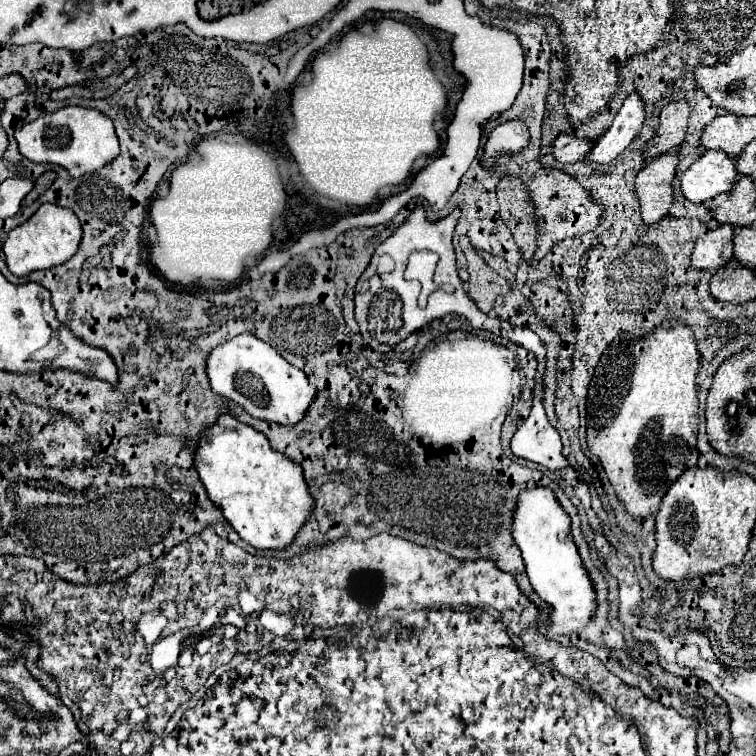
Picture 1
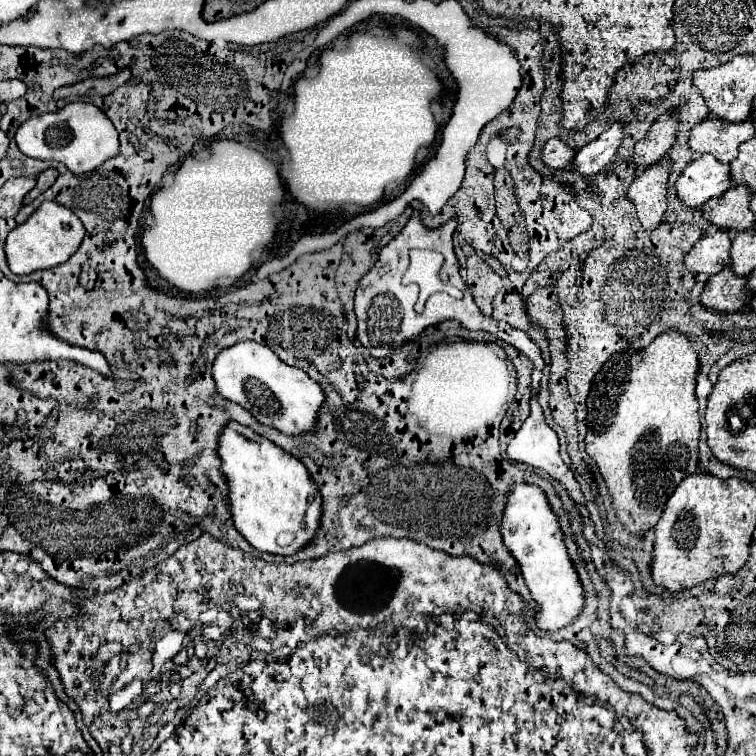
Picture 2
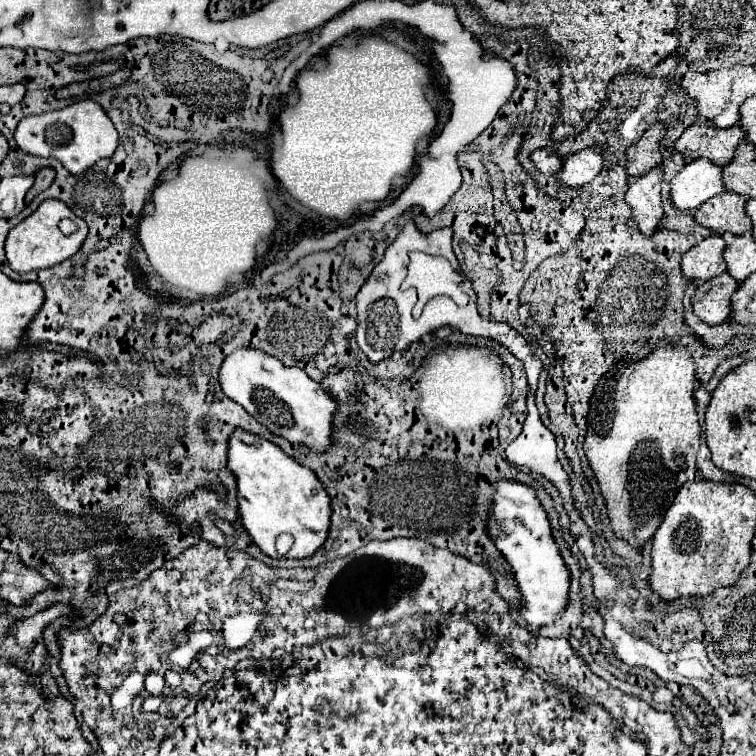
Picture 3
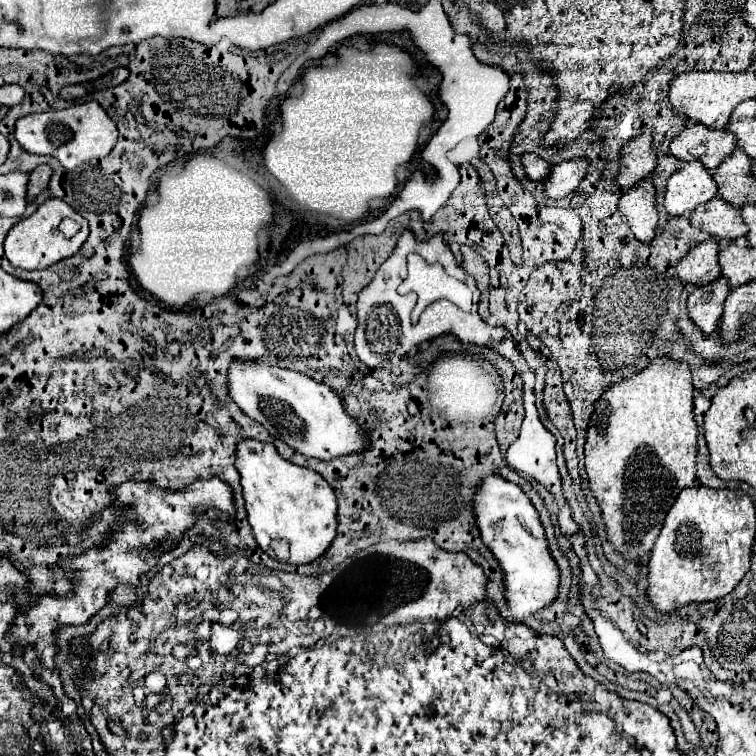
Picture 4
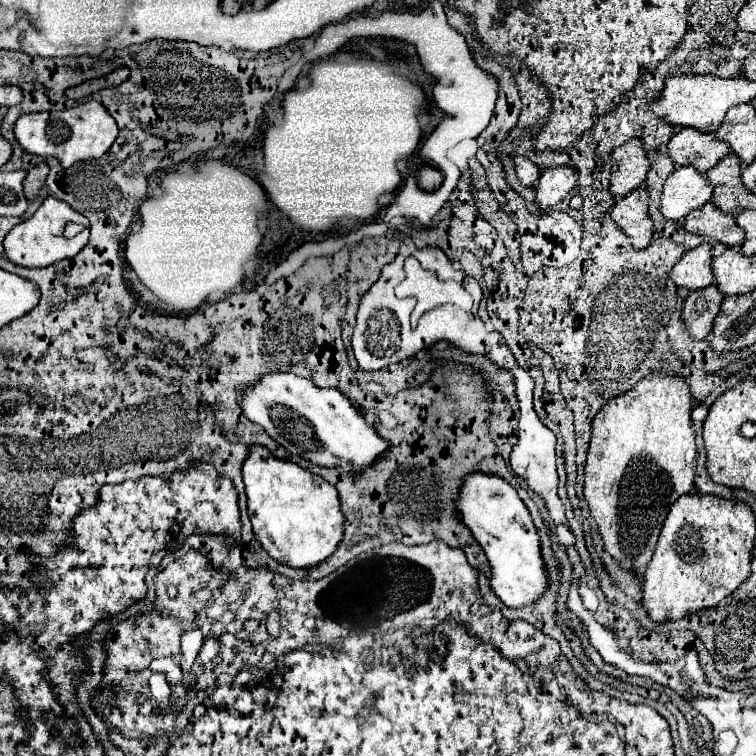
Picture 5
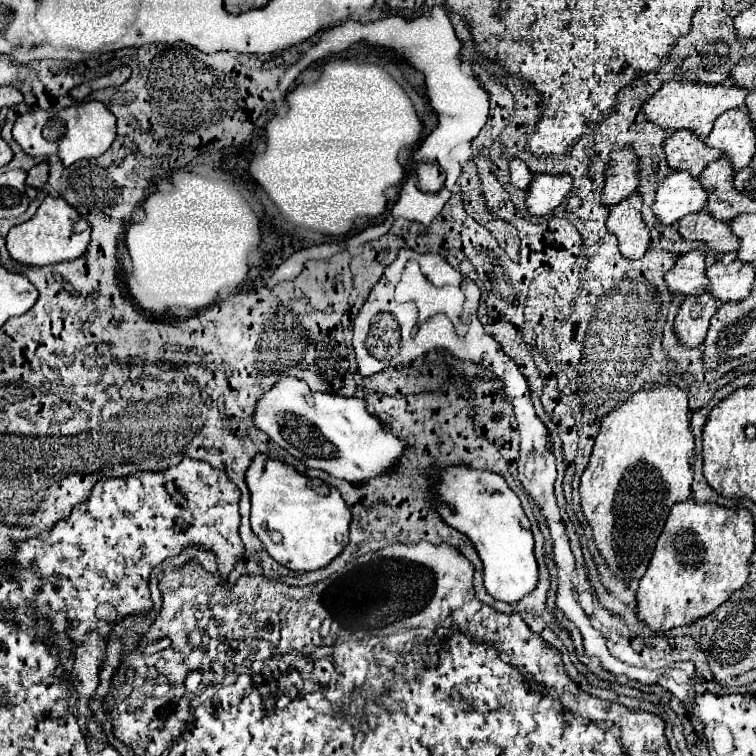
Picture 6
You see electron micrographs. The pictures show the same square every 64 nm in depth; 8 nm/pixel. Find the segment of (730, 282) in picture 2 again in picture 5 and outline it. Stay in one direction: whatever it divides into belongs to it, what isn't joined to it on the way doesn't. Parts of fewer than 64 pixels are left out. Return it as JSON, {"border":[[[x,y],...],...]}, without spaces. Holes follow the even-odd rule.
{"border":[[[708,286],[704,290],[690,292],[690,296],[684,300],[682,322],[692,340],[708,338],[712,332],[712,320],[716,318],[716,312],[720,312],[722,298],[724,296],[716,290],[716,286]]]}

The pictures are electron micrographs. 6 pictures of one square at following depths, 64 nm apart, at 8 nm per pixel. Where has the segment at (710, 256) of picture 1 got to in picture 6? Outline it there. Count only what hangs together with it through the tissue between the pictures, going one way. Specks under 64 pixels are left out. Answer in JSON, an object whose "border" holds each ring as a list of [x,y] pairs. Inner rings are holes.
{"border":[[[694,250],[678,256],[676,264],[664,274],[664,282],[672,294],[698,296],[708,290],[704,252]]]}

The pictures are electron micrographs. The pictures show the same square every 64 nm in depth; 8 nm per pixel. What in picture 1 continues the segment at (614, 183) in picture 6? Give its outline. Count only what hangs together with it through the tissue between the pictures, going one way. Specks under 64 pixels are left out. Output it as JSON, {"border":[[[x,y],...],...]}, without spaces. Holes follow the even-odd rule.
{"border":[[[686,100],[666,104],[660,114],[660,126],[656,128],[654,138],[644,144],[642,156],[648,160],[676,148],[676,144],[680,144],[686,136],[688,114],[690,114],[690,106]]]}

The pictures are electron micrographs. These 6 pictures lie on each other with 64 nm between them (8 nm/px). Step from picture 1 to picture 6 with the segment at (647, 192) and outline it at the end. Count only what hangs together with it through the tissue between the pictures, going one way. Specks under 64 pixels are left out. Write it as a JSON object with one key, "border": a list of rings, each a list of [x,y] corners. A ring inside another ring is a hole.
{"border":[[[632,194],[620,204],[608,208],[610,214],[606,220],[606,228],[610,234],[616,236],[620,254],[630,260],[642,258],[650,246],[650,232],[642,222],[640,206],[642,206],[640,194]]]}

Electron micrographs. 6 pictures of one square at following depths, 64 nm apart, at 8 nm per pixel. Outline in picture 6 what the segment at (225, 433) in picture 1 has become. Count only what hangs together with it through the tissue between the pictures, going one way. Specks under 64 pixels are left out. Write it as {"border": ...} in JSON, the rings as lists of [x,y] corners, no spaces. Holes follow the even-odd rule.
{"border":[[[256,456],[246,472],[246,484],[250,488],[252,496],[252,512],[250,512],[250,522],[252,522],[252,532],[264,542],[266,552],[282,566],[294,570],[294,572],[312,572],[328,566],[350,542],[348,540],[348,528],[350,528],[350,508],[344,504],[340,492],[336,488],[328,488],[328,494],[320,494],[318,488],[324,486],[320,480],[310,480],[304,474],[296,472],[292,466],[286,466],[278,460],[272,460],[268,456]],[[280,532],[282,534],[282,544],[274,544],[270,534]]]}

